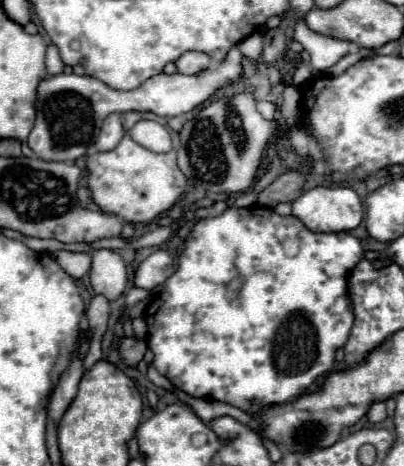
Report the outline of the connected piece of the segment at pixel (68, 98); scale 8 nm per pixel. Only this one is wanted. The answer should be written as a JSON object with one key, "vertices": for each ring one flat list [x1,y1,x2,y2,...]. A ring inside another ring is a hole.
{"vertices":[[233,47,225,61,221,61,215,69,201,71,197,75,167,75,159,73,155,77,149,77,141,87,131,91,117,91,107,87,95,77,89,75,75,75,75,73,59,73,53,77,47,77,39,83,37,89,37,115,35,115,35,127,27,139,27,145,31,151,43,159,43,161,77,161,81,155,85,155,87,147,97,139,95,131,101,127,103,119,109,113,127,113,127,111,151,111,155,115,163,117,175,117,183,115,209,97,213,93,235,81,241,75,241,53,237,47]]}

